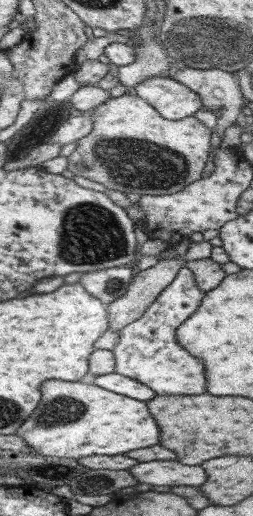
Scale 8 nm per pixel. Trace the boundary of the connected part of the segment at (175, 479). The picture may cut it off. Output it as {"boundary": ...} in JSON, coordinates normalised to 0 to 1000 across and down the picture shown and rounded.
{"boundary":[[[688,891],[542,895],[506,913],[545,934],[601,942],[791,942],[814,930],[791,903],[719,903]]]}

